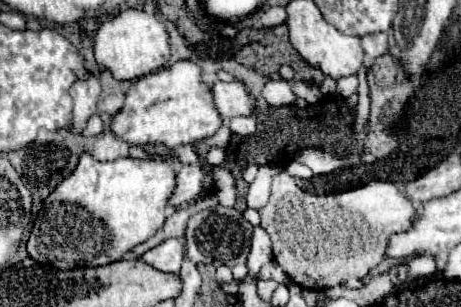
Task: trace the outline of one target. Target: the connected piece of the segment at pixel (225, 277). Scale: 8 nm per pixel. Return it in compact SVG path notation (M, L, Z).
M220 265L220 267L216 269L216 281L218 281L220 285L228 285L228 283L236 283L236 285L240 285L240 283L242 283L242 281L234 279L232 269L226 267L226 265Z

